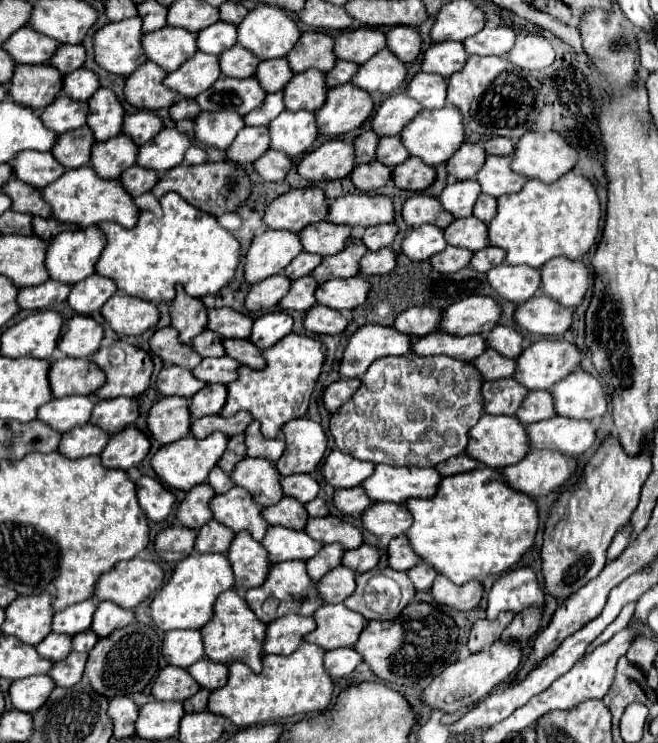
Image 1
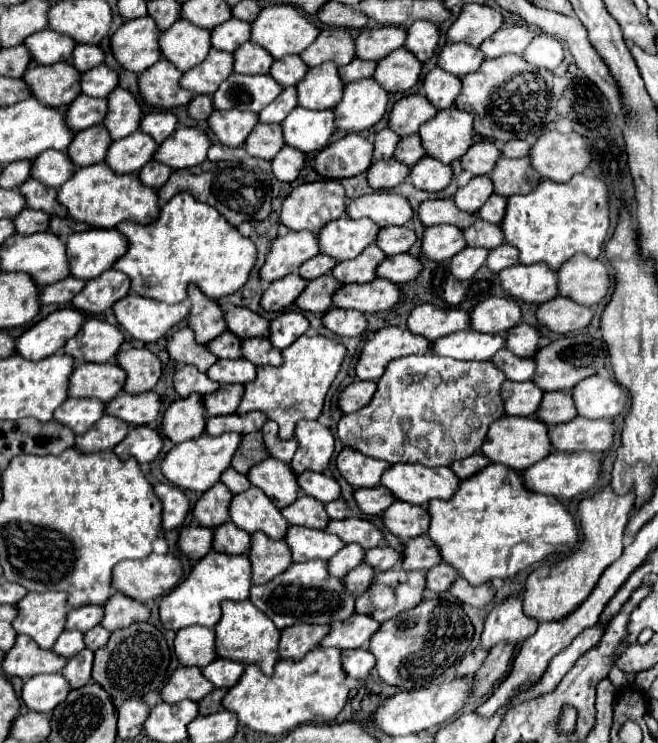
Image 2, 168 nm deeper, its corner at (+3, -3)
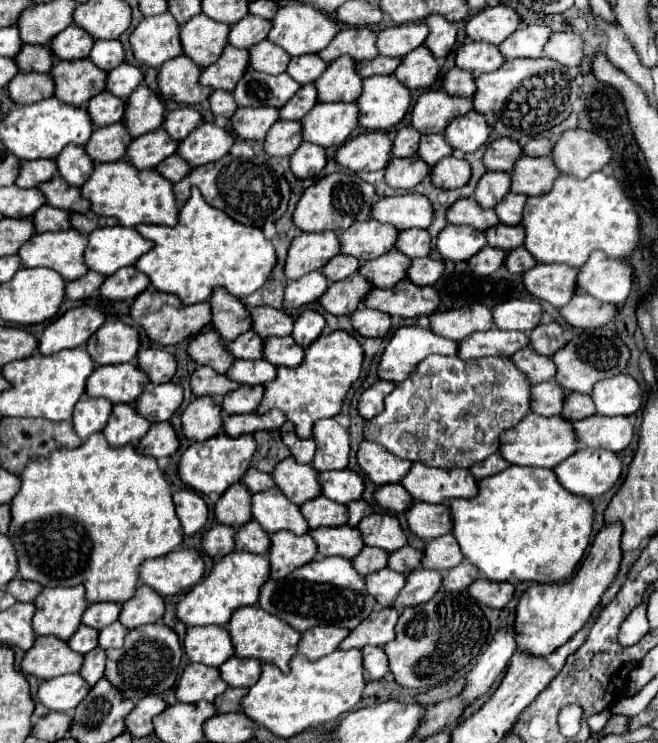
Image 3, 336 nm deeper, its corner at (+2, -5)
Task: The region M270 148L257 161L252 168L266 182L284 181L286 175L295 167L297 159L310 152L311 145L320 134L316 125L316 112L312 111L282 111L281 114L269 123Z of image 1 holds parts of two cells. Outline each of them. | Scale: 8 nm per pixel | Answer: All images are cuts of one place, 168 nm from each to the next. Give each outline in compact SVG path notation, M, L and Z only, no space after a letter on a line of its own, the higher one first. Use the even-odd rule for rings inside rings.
M282 111L269 123L270 148L283 151L288 157L297 161L307 152L320 134L316 125L316 112Z
M269 148L268 151L257 161L252 168L266 182L284 181L286 175L295 167L296 161L288 157L283 151L276 151Z

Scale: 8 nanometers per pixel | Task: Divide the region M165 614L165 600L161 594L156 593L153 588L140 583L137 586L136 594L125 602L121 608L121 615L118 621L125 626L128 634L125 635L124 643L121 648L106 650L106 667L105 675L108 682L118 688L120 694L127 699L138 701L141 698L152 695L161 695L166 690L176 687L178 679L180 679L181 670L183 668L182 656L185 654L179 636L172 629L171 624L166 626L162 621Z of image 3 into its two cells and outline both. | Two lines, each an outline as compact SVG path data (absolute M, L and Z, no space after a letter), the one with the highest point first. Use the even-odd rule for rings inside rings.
M140 583L136 594L122 605L118 621L129 631L144 624L160 623L163 614L165 614L164 597L150 586Z
M164 621L132 628L125 635L121 648L106 650L104 677L112 686L118 688L123 697L134 702L144 697L161 695L176 687L180 679L184 661L182 656L185 653L179 640L171 624L166 626Z

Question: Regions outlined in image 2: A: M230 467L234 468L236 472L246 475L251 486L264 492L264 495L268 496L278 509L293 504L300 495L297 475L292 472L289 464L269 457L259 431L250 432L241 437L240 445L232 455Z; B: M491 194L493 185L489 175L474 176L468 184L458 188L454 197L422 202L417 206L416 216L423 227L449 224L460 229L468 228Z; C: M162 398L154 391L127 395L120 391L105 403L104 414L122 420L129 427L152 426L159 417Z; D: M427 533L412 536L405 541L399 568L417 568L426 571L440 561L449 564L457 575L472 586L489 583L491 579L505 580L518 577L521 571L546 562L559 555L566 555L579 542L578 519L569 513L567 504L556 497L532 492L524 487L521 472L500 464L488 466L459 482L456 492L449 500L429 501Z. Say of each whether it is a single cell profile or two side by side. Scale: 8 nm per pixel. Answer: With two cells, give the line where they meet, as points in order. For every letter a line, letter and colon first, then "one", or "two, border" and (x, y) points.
A: two, border (269, 457), (255, 463), (245, 474)
B: two, border (451, 198), (460, 210), (468, 211), (475, 216)
C: one
D: two, border (427, 533), (426, 537), (435, 547), (441, 560)

